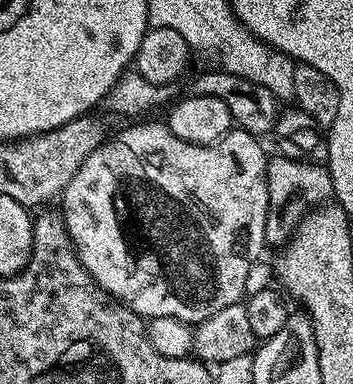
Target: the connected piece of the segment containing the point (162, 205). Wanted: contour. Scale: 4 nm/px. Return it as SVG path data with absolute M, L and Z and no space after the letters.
M146 119L142 125L130 125L121 133L113 132L97 149L86 155L86 163L78 167L78 175L70 179L62 194L64 209L62 216L69 239L76 246L76 253L97 285L110 297L128 306L137 315L145 319L153 317L169 317L189 323L199 323L210 319L210 315L218 315L222 307L241 304L240 296L246 293L246 278L250 267L261 260L263 249L266 249L266 211L268 210L268 187L266 171L268 170L269 154L264 154L260 146L261 138L254 133L248 133L239 127L228 130L222 140L215 145L195 145L178 139L167 127L167 124Z

